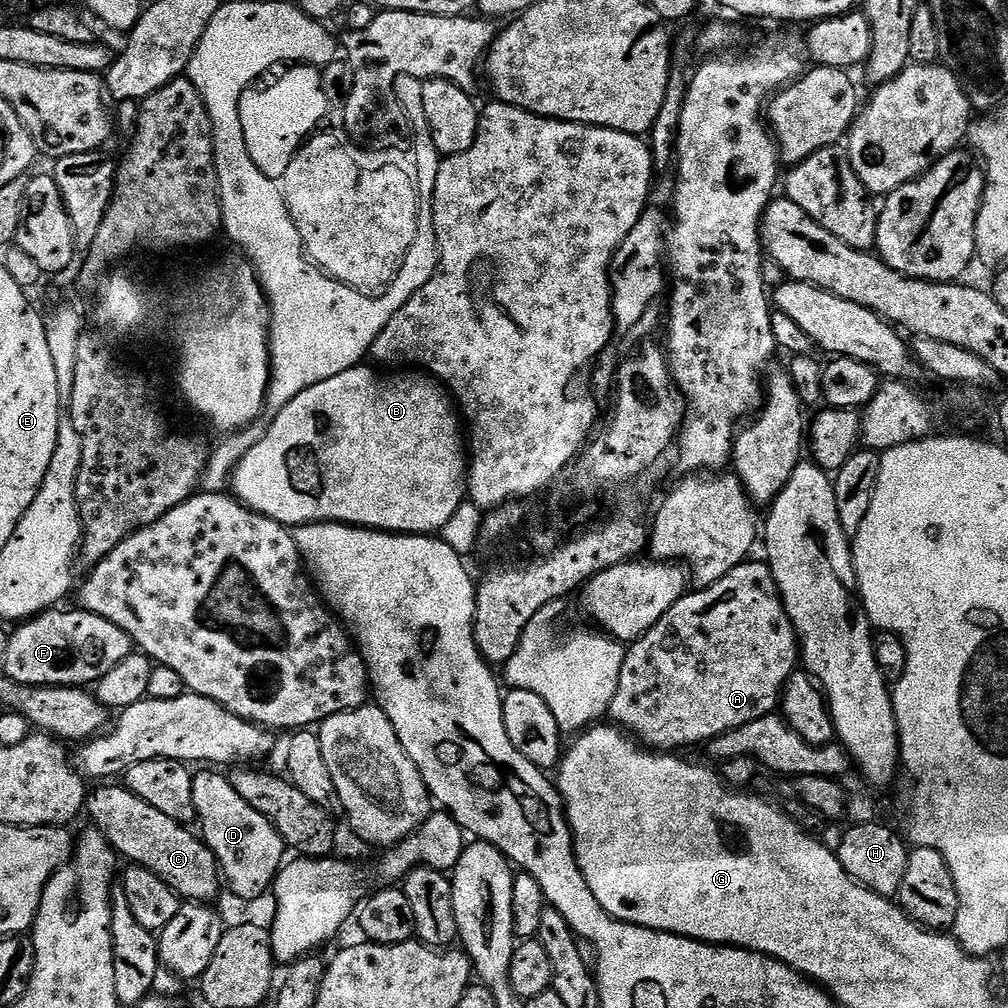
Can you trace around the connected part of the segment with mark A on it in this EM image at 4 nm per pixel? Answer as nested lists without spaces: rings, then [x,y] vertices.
[[[756,558],[749,559],[747,562],[734,566],[734,570],[730,570],[730,574],[726,574],[726,578],[722,578],[718,582],[714,582],[708,588],[701,588],[699,590],[689,591],[678,602],[674,602],[674,606],[670,610],[666,610],[666,614],[662,614],[662,618],[658,618],[658,622],[652,627],[645,636],[640,637],[639,640],[631,641],[627,645],[624,661],[622,662],[622,674],[618,678],[618,694],[614,694],[614,702],[610,709],[610,720],[613,725],[619,726],[627,735],[635,738],[645,749],[655,750],[661,754],[672,754],[677,750],[684,750],[680,748],[688,748],[691,744],[700,744],[700,746],[707,745],[708,741],[714,739],[715,736],[721,736],[727,732],[732,732],[738,726],[746,726],[746,722],[754,722],[758,718],[763,716],[773,715],[777,711],[778,705],[782,700],[782,693],[784,691],[785,684],[788,683],[788,679],[792,676],[793,672],[798,668],[798,657],[800,655],[800,646],[796,638],[796,631],[794,626],[790,622],[790,618],[786,614],[784,609],[784,603],[780,600],[780,591],[776,585],[776,580],[772,577],[772,569],[768,567],[767,563],[756,561]]]

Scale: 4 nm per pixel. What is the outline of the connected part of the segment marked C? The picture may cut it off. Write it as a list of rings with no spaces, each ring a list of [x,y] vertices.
[[[100,786],[97,792],[93,791],[89,795],[86,801],[86,812],[87,815],[92,815],[92,820],[97,829],[103,832],[104,836],[107,838],[109,844],[112,845],[113,850],[118,853],[121,857],[125,856],[125,861],[131,862],[133,864],[140,864],[146,870],[150,870],[154,874],[158,874],[158,878],[162,878],[162,882],[166,882],[166,886],[170,886],[176,891],[176,895],[180,897],[181,901],[184,902],[212,902],[212,899],[219,894],[220,888],[222,892],[222,873],[216,863],[216,855],[208,849],[208,845],[204,843],[203,839],[195,831],[189,830],[185,825],[174,822],[174,818],[166,818],[166,814],[162,814],[162,810],[154,810],[154,806],[150,806],[150,802],[142,802],[142,798],[138,798],[127,788],[127,786],[119,786],[120,788],[104,788],[108,786]]]

